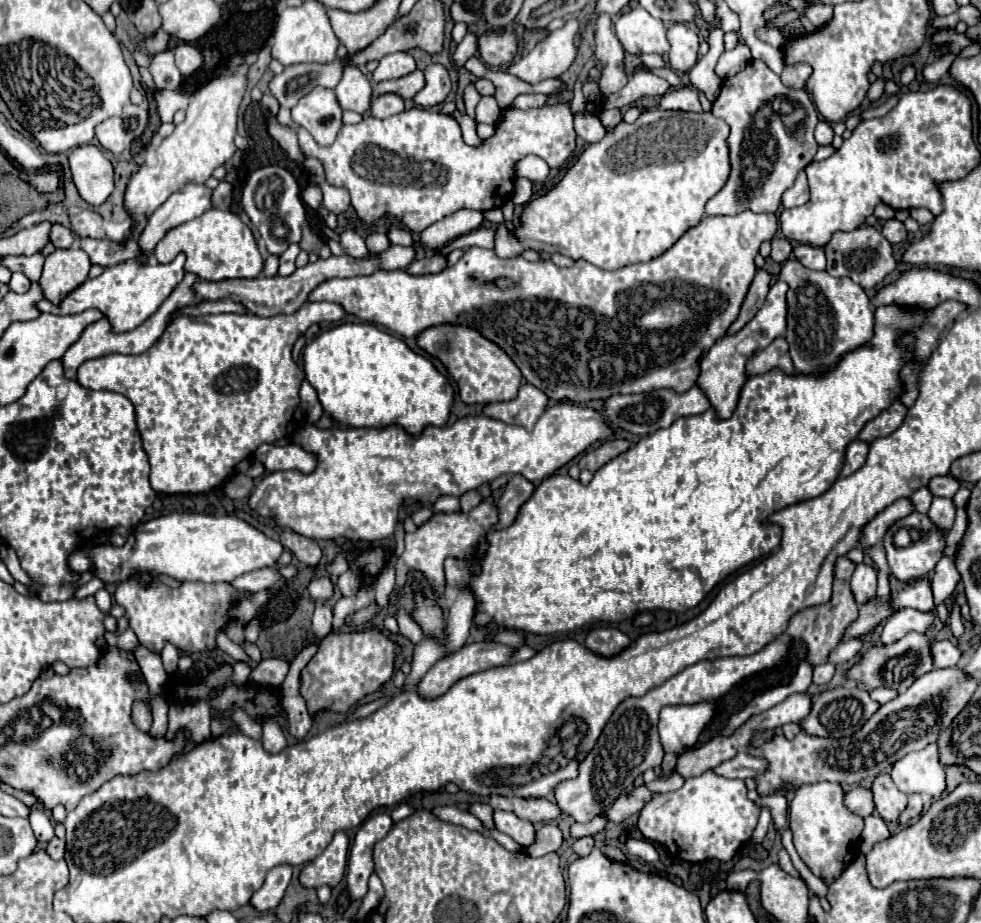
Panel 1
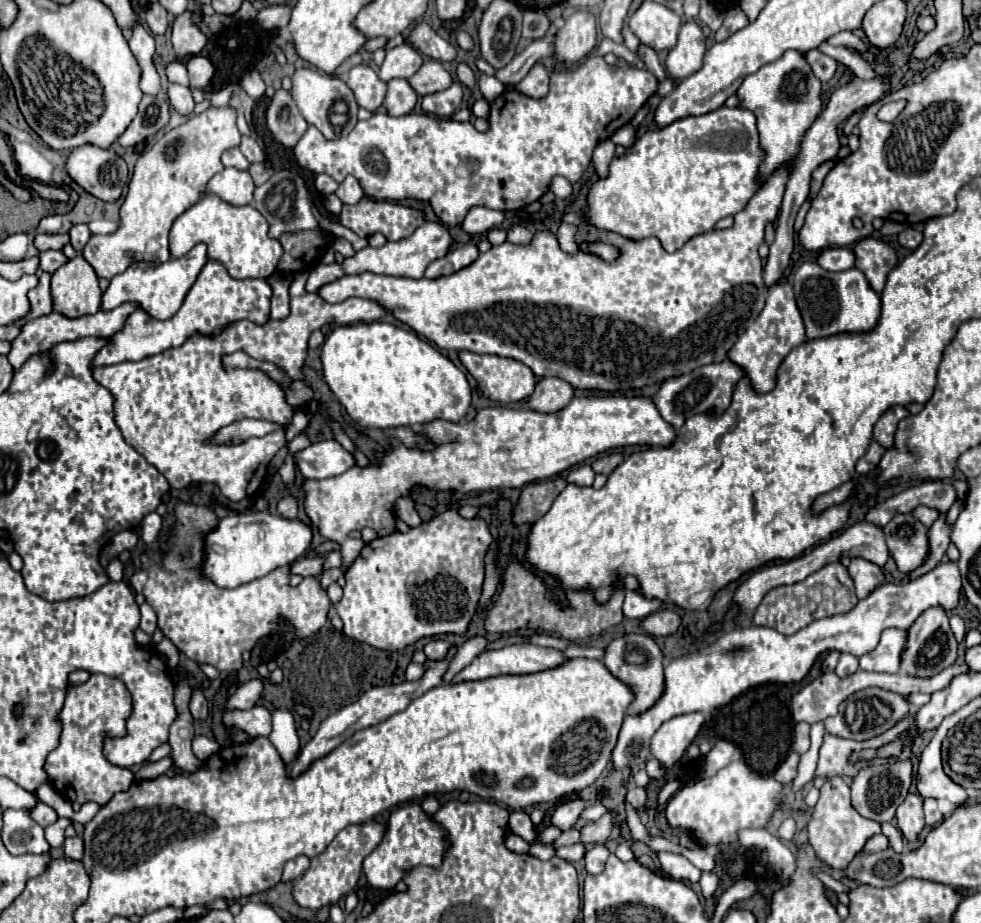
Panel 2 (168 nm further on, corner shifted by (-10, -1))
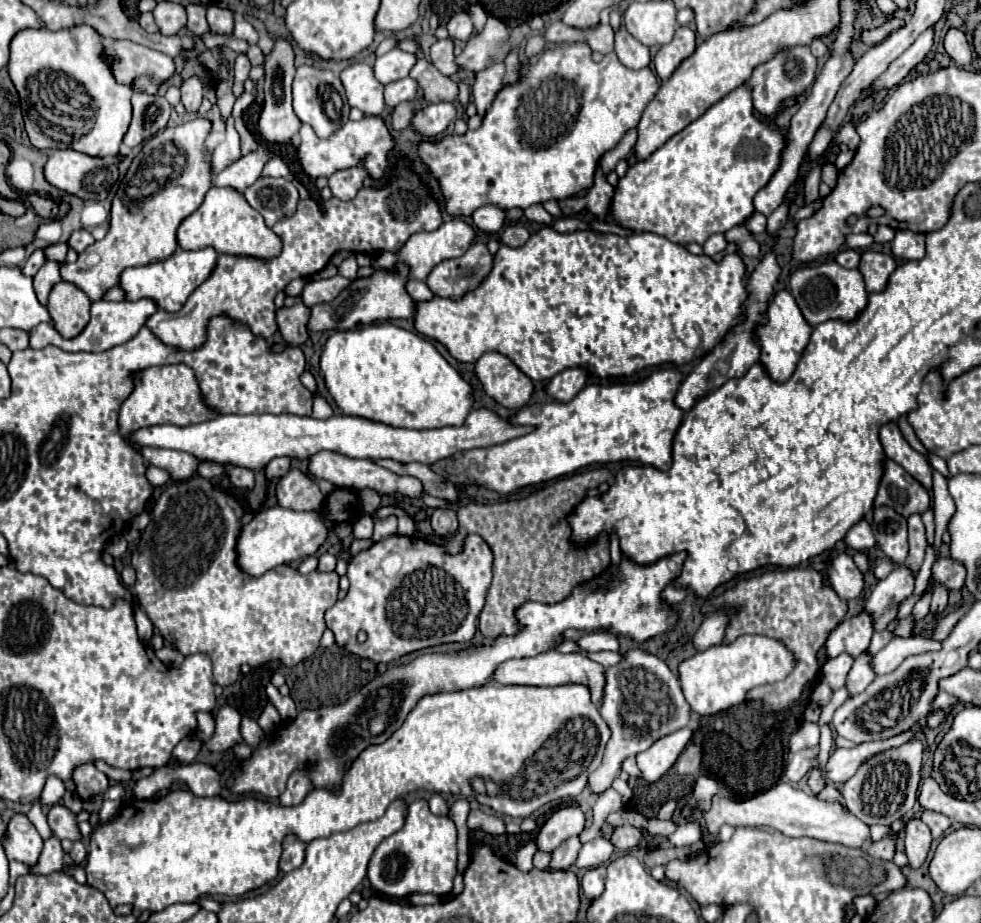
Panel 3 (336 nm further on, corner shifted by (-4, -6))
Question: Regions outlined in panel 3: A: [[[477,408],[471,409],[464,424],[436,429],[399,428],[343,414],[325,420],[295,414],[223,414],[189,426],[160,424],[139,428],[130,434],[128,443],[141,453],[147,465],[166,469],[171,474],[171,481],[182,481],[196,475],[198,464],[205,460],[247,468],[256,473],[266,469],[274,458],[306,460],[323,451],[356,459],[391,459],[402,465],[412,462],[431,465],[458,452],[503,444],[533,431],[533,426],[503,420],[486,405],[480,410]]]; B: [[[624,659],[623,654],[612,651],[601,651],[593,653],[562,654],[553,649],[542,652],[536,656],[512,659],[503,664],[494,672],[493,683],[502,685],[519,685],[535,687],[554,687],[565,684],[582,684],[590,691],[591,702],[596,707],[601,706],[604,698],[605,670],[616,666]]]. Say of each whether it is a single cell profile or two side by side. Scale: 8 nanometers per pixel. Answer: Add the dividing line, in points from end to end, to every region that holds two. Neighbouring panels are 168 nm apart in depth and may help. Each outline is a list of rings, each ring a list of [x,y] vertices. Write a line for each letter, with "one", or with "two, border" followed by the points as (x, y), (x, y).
A: two, border (140, 451), (145, 446), (164, 447), (185, 451), (201, 460)
B: two, border (587, 653), (591, 659), (597, 661), (605, 668)

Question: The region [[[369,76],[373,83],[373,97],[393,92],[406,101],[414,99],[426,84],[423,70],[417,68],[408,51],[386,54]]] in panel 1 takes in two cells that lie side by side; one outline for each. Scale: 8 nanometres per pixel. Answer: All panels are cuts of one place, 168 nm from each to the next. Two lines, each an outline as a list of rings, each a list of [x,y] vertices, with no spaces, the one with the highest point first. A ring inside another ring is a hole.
[[[408,51],[386,54],[378,61],[378,68],[369,75],[370,81],[373,85],[376,85],[386,80],[402,78],[402,76],[410,74],[416,68],[415,60]]]
[[[416,68],[416,70],[413,70],[410,74],[406,74],[406,76],[402,76],[402,78],[386,80],[385,82],[373,85],[373,97],[393,92],[405,101],[414,99],[414,96],[424,88],[425,84],[426,79],[423,70]]]

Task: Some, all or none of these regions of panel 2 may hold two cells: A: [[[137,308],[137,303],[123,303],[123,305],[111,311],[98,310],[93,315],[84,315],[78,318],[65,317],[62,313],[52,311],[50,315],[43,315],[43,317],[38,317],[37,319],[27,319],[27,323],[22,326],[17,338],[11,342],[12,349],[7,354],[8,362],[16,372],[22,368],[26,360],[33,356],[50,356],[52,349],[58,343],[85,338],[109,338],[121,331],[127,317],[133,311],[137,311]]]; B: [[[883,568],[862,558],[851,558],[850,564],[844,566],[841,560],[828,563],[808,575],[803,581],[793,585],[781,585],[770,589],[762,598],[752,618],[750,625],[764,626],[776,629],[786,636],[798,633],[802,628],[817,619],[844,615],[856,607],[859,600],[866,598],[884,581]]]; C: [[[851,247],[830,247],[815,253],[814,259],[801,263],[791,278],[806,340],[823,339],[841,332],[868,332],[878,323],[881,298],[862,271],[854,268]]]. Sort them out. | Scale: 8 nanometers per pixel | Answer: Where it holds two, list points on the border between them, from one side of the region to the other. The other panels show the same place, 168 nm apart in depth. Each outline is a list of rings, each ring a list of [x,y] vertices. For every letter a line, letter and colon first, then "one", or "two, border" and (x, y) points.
A: one
B: two, border (848, 566), (847, 571), (853, 581), (854, 593), (859, 599)
C: two, border (813, 259), (826, 270), (839, 271), (853, 268)

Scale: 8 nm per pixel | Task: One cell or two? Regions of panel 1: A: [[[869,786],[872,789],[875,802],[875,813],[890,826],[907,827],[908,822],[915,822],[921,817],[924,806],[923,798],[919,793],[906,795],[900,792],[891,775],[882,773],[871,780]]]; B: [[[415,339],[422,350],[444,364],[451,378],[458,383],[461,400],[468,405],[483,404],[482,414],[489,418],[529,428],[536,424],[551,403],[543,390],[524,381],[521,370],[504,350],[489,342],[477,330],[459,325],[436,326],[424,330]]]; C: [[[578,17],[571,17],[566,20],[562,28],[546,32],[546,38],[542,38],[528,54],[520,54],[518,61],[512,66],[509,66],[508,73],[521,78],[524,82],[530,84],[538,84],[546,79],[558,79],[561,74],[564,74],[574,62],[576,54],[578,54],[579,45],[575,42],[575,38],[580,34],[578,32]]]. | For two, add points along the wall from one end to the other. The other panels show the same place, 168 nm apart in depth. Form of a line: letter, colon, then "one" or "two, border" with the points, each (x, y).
A: two, border (908, 795), (907, 803), (898, 818), (899, 825)
B: two, border (524, 382), (511, 399), (493, 401), (484, 405)
C: one

